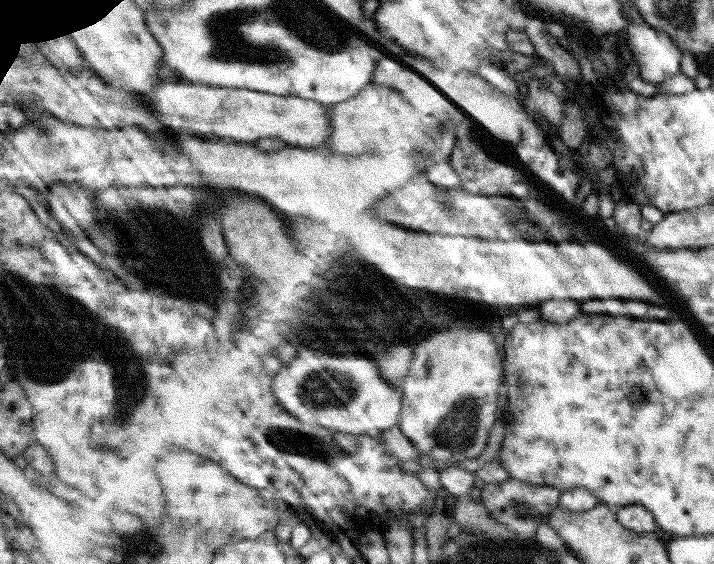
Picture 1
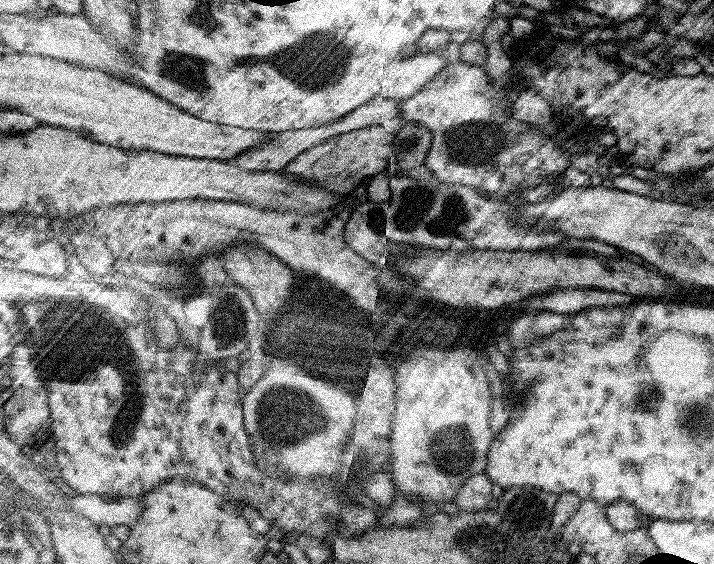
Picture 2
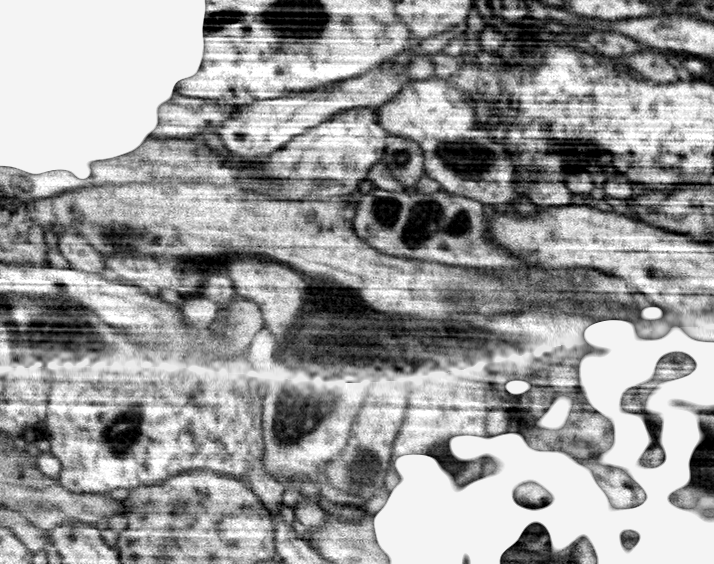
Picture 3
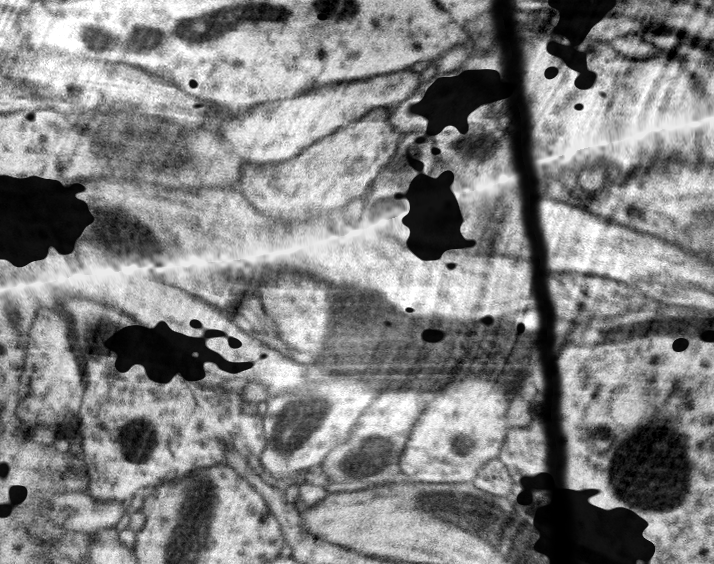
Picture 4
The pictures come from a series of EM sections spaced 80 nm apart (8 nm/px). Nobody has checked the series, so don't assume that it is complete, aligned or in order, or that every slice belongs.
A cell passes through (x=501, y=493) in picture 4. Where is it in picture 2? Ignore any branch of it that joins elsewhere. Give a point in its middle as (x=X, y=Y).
(x=478, y=493)

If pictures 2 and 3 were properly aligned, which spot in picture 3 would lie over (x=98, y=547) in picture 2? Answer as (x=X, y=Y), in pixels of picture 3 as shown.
(x=95, y=543)

